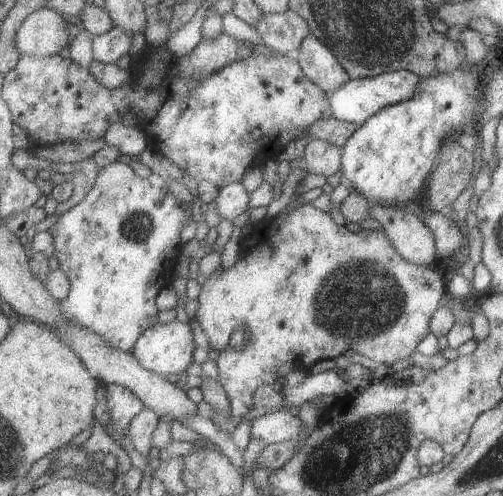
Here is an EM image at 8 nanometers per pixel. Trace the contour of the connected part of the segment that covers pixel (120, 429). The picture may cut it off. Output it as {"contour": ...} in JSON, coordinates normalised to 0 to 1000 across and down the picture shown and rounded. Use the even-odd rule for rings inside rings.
{"contour":[[[211,774],[213,806],[219,823],[219,863],[211,873],[231,895],[247,891],[256,875],[258,853],[292,821],[262,786],[235,774]]]}

